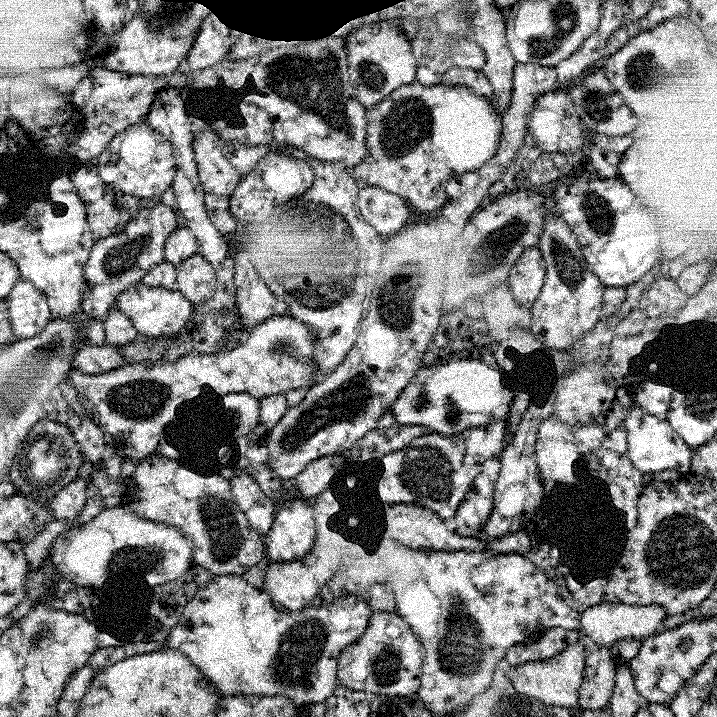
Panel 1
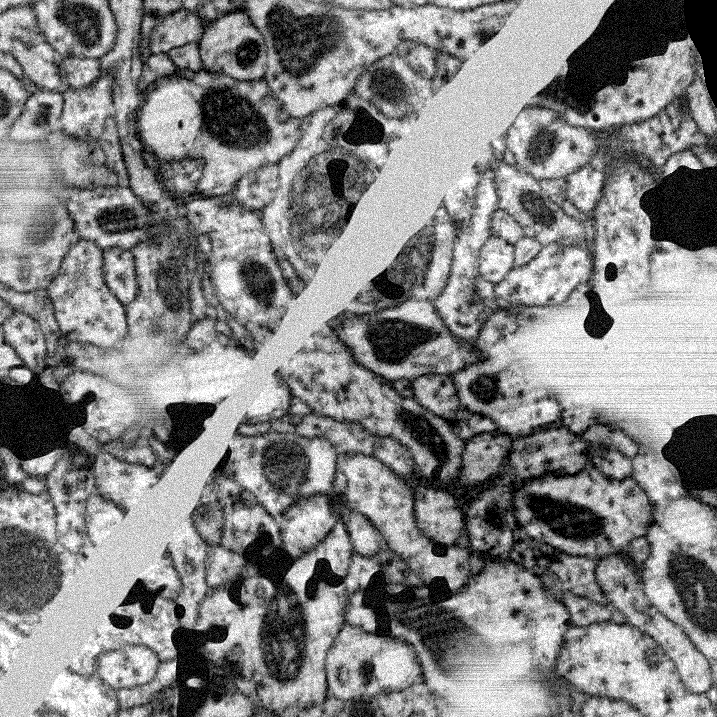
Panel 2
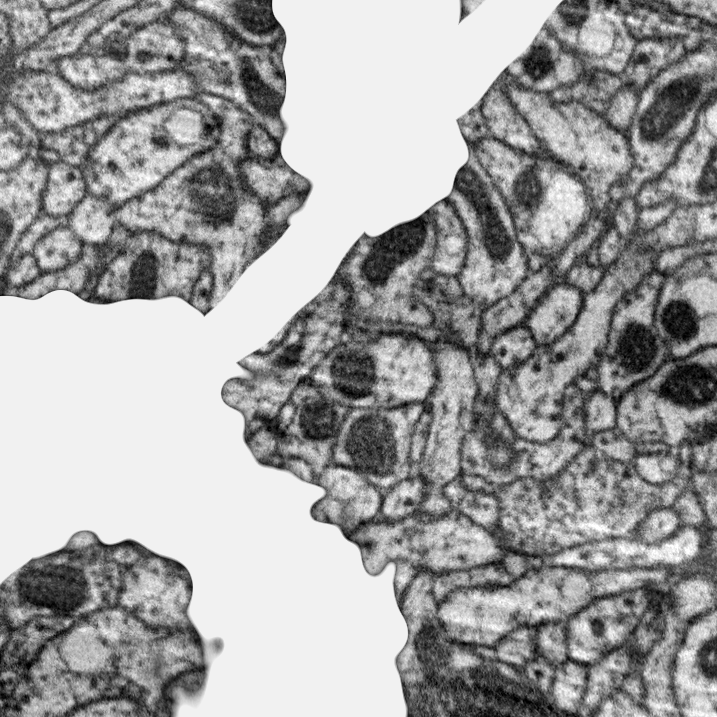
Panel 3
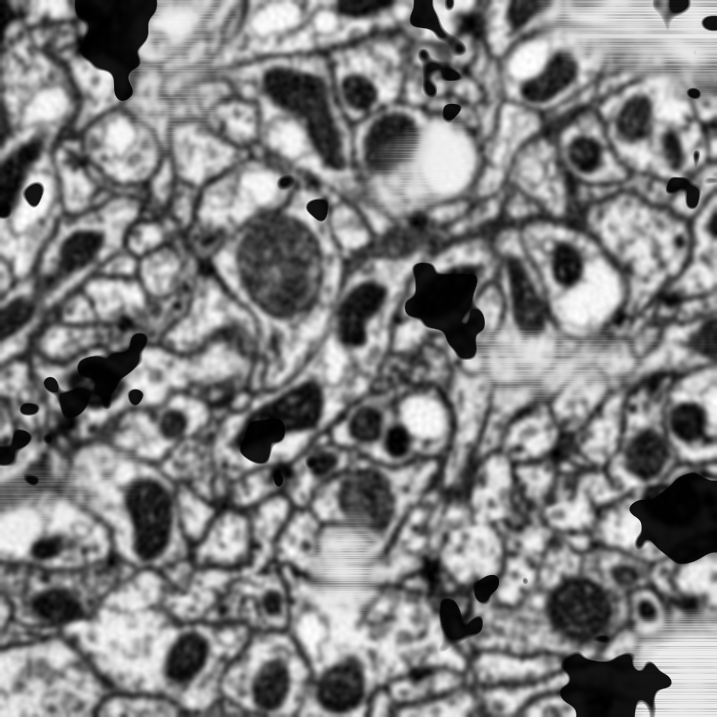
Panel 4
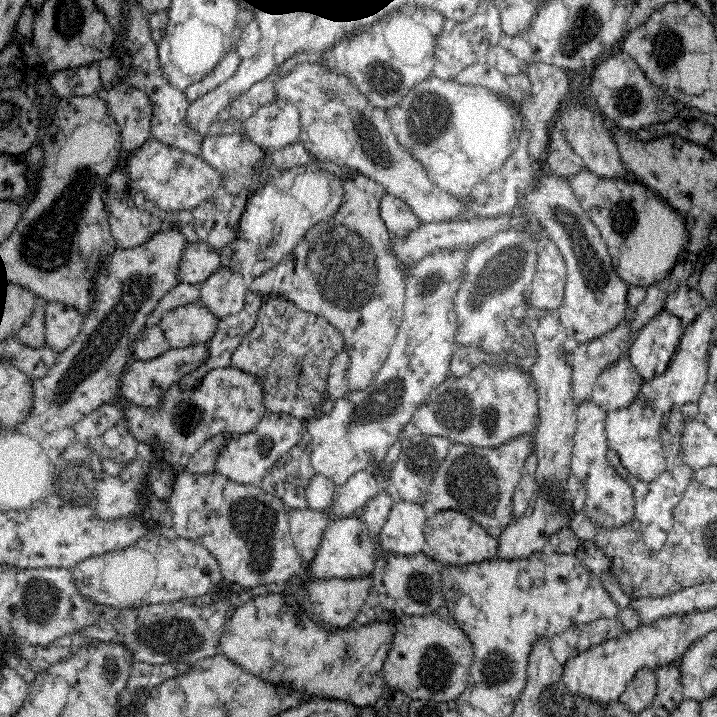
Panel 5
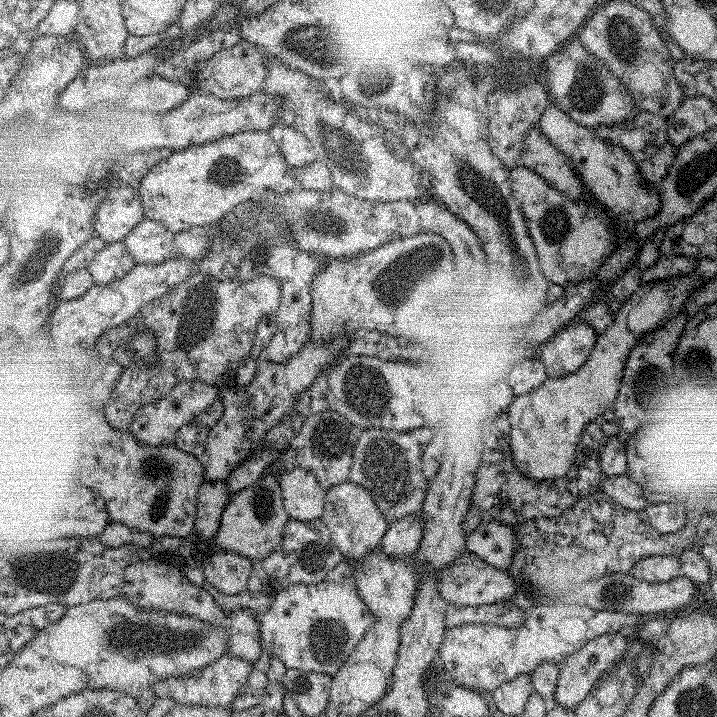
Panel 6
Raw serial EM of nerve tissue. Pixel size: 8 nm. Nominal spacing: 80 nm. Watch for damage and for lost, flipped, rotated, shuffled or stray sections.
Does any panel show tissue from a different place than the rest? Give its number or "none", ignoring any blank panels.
none

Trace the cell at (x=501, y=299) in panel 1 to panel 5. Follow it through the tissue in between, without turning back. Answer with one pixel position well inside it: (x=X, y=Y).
(x=550, y=373)

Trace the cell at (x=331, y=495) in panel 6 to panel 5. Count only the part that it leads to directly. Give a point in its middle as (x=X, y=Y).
(x=453, y=539)

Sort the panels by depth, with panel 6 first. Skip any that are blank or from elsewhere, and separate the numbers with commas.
6, 3, 5, 4, 1, 2

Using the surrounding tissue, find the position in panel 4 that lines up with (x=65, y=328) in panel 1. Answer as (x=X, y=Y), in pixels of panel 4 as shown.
(x=25, y=305)

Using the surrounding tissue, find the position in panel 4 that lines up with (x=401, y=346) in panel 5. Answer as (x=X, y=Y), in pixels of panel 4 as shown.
(x=323, y=355)

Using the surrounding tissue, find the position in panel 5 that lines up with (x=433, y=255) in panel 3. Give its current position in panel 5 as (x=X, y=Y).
(x=528, y=290)

